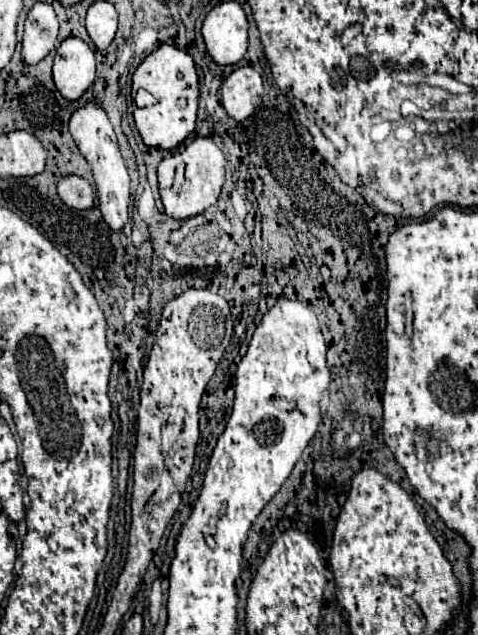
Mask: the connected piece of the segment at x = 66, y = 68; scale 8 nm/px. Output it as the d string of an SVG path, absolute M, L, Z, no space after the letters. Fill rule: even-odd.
M66 38L54 56L54 84L66 100L78 100L96 80L96 60L80 38Z

